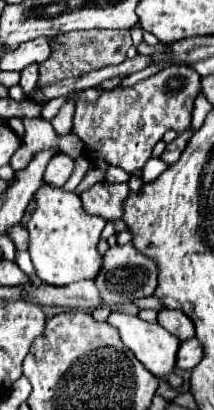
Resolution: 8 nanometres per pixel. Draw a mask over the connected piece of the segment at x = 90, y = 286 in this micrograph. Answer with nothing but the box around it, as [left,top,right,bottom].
[31,280,103,310]

